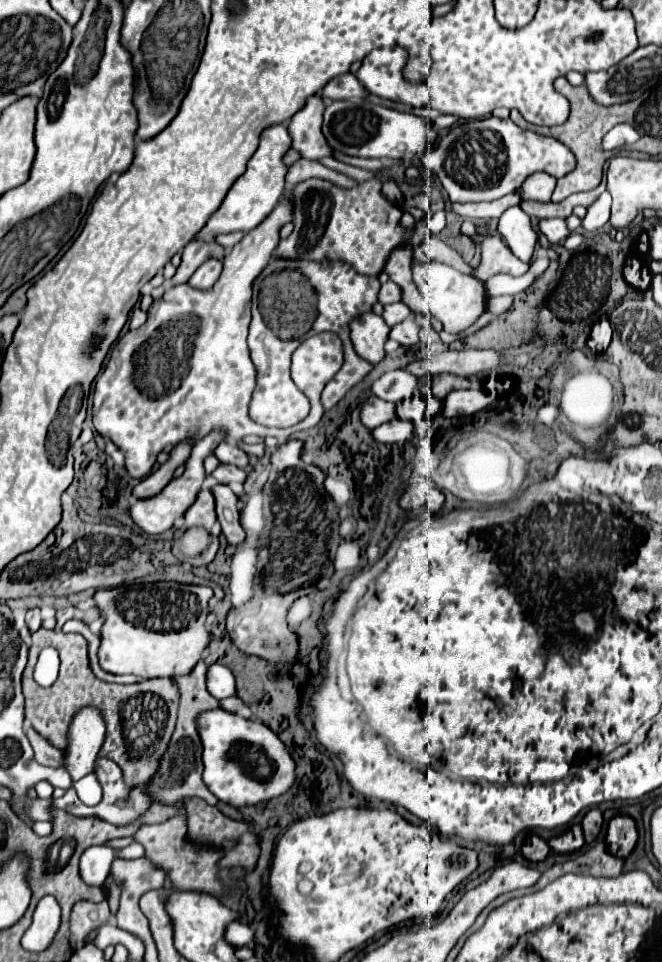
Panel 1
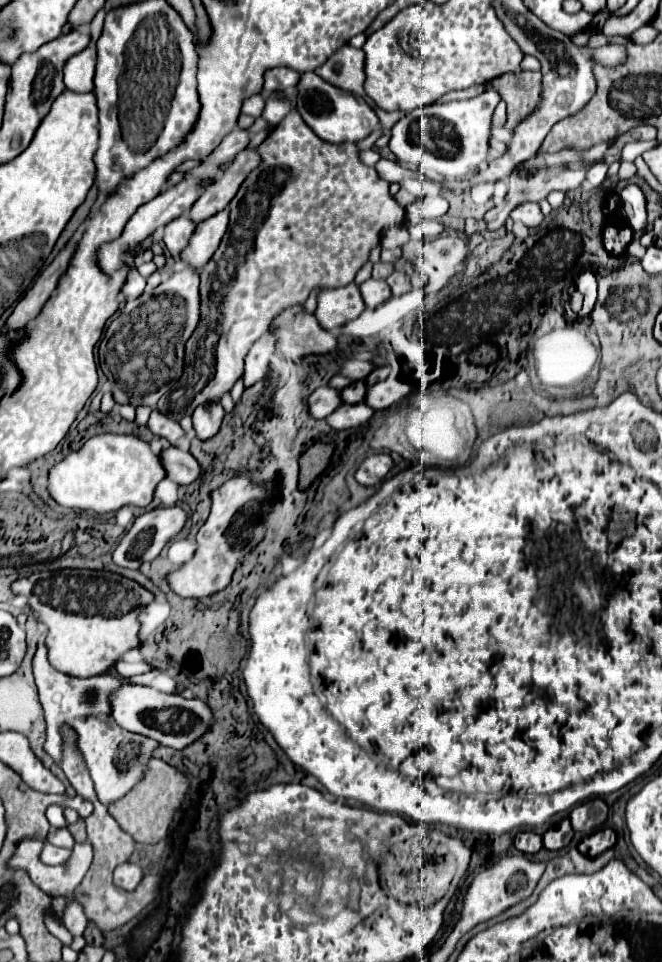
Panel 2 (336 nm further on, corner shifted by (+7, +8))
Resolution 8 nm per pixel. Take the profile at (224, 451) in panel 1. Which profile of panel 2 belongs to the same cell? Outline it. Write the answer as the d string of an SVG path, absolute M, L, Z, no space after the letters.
M209 402L205 406L197 406L193 410L193 428L199 440L207 440L219 432L223 420L223 406L219 402Z

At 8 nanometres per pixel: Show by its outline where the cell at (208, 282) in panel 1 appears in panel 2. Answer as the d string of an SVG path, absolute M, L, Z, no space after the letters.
M187 216L175 218L165 226L163 242L169 248L169 252L173 254L173 258L177 258L177 254L189 244L189 238L193 236L193 230L195 230L195 222Z

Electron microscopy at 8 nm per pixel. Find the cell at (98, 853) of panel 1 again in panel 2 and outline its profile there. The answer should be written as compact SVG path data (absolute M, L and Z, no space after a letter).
M51 804L47 808L47 820L51 826L67 826L67 822L63 818L63 808L59 804Z

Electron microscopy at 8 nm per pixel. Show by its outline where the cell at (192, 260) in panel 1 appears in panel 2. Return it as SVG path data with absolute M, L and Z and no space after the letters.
M243 150L241 154L237 154L237 158L227 166L227 170L221 174L221 178L217 176L215 182L203 190L199 200L193 204L189 218L195 222L203 222L209 216L225 210L229 206L233 194L237 194L241 182L247 178L247 174L259 162L261 162L261 158L257 158L255 150Z

